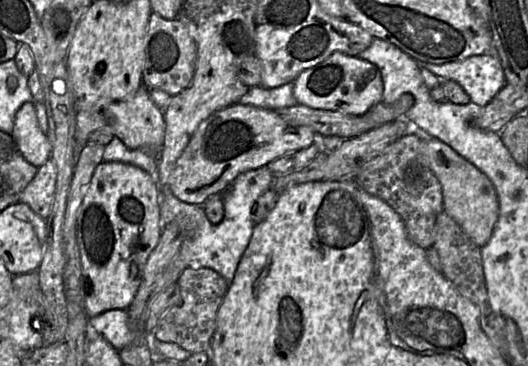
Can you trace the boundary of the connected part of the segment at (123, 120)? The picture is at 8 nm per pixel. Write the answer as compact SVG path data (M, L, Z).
M142 86L134 95L125 100L106 105L94 105L90 109L77 111L75 138L79 150L86 144L88 136L99 129L109 130L130 149L143 149L159 155L165 140L164 112L152 101L149 90Z

